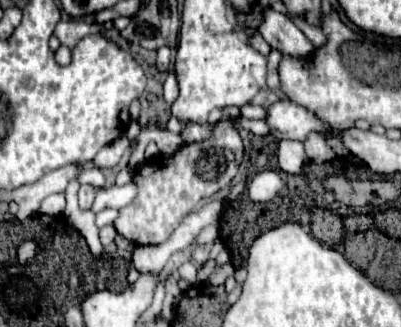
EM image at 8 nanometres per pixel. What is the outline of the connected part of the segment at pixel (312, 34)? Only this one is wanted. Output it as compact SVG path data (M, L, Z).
M290 17L302 31L304 31L304 35L316 45L316 47L322 47L322 45L326 45L326 33L320 29L320 27L312 27L312 25L308 25L304 19L300 19L300 17Z

